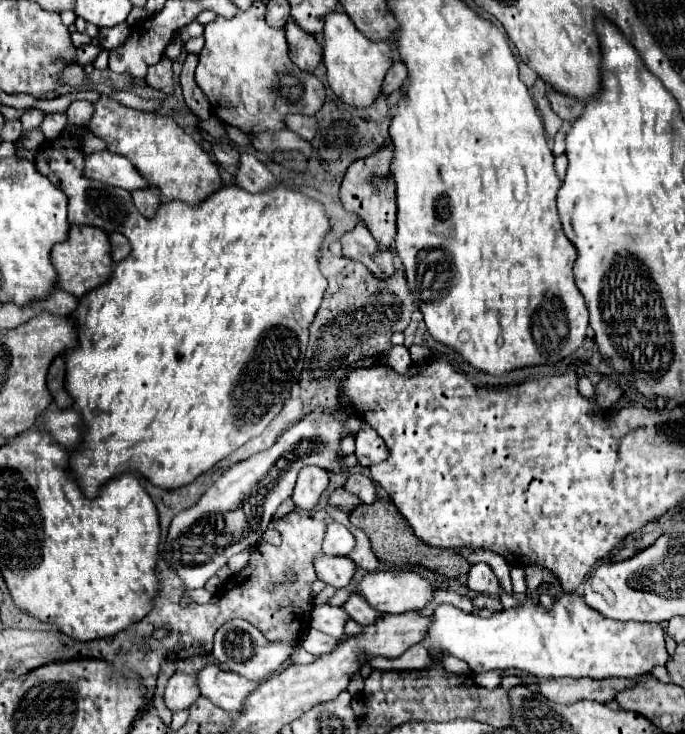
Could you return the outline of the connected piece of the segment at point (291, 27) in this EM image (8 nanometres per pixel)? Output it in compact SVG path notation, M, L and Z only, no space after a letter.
M293 21L285 25L285 33L287 33L291 61L299 69L305 69L311 73L321 63L321 43L317 43L317 39L311 33L303 31Z

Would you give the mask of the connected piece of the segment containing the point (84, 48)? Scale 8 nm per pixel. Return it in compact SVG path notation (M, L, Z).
M97 43L97 45L81 45L81 47L77 49L77 63L79 63L79 65L93 63L101 49L103 49L101 43Z

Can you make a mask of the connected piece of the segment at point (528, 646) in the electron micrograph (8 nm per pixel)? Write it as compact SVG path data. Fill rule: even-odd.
M561 593L555 599L551 611L545 611L541 605L533 605L531 601L521 601L519 607L509 611L499 611L489 619L479 617L477 613L465 613L451 605L439 605L431 615L429 631L423 637L425 649L437 649L443 655L453 655L475 671L491 671L491 669L523 669L535 677L553 679L553 677L589 677L589 679L605 679L605 677L637 677L649 673L655 665L665 665L669 653L665 649L663 627L657 623L637 623L637 621L615 621L607 619L601 613L589 609L581 595L577 593Z

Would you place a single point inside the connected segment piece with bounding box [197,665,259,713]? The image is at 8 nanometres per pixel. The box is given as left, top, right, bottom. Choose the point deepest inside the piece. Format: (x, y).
(227, 690)

